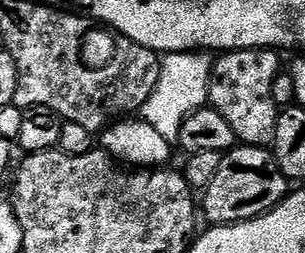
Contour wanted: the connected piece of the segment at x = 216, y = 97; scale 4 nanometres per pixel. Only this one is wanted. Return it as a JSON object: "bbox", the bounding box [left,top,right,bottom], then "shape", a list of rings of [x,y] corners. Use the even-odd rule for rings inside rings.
{"bbox":[209,50,284,147],"shape":[[[231,50],[222,52],[214,58],[214,71],[210,74],[209,105],[232,127],[235,139],[248,146],[269,147],[274,141],[276,120],[280,108],[272,96],[272,84],[276,84],[284,66],[278,59],[279,51]]]}

